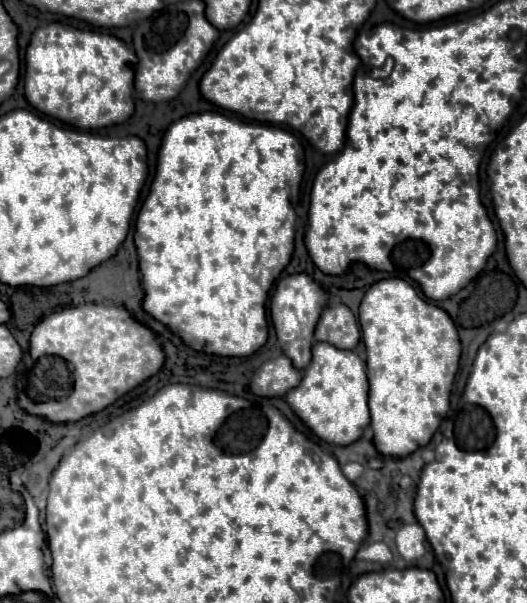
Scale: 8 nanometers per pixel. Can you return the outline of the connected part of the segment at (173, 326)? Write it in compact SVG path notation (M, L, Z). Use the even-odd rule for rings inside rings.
M220 113L176 121L164 135L150 193L136 219L134 243L142 275L142 309L194 351L248 357L268 339L268 291L294 249L294 189L302 179L302 145L286 129L244 123Z

